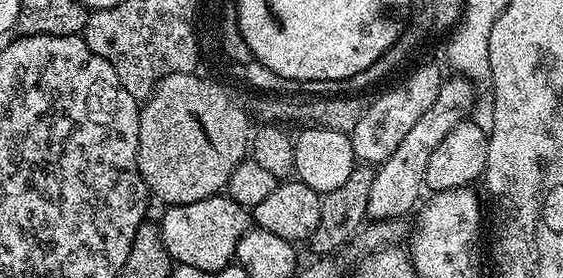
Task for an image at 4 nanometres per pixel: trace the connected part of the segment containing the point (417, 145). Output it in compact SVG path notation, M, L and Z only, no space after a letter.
M464 78L452 79L446 79L442 83L439 94L435 94L435 102L431 102L427 114L423 114L423 118L419 118L419 122L411 126L411 131L395 148L395 154L391 154L391 158L387 158L382 164L376 165L371 194L367 197L366 217L370 221L405 218L413 207L413 211L418 207L422 199L421 192L423 193L425 188L427 162L431 162L431 154L435 154L435 146L439 146L439 142L443 142L443 138L447 138L447 134L451 134L451 130L455 130L455 126L473 111L474 85Z

